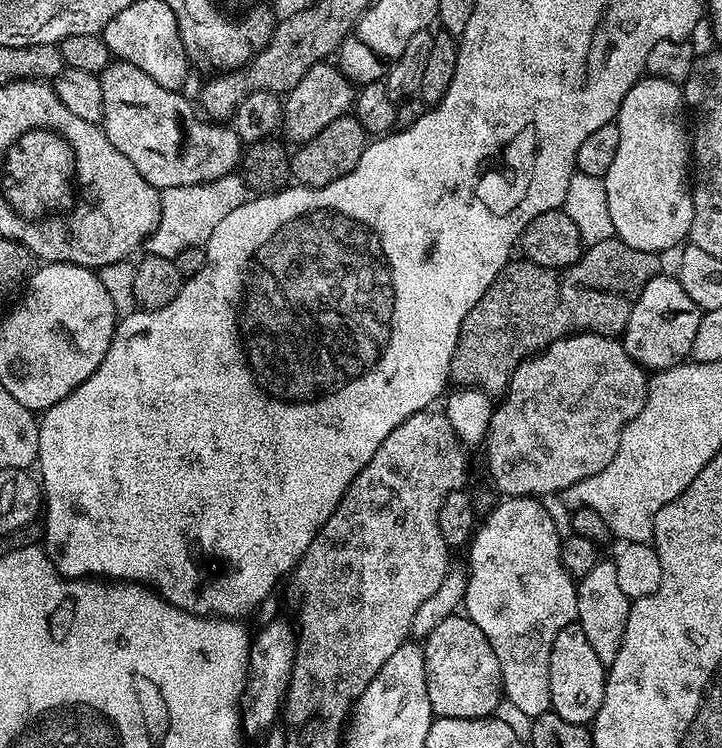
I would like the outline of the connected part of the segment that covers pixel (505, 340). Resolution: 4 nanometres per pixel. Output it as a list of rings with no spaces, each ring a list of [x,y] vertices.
[[[615,238],[591,245],[578,262],[565,268],[547,268],[527,258],[519,259],[513,259],[500,271],[486,294],[478,298],[474,310],[466,314],[458,334],[454,358],[448,367],[453,385],[478,388],[487,394],[500,394],[508,387],[512,372],[522,361],[544,351],[555,340],[575,336],[577,332],[619,337],[630,322],[630,314],[634,314],[634,302],[638,302],[646,282],[662,272],[661,257],[657,253],[634,250]]]

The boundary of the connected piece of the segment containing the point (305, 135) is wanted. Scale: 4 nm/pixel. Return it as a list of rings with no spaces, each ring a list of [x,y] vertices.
[[[321,62],[319,64],[315,64],[314,66],[310,66],[310,70],[306,70],[306,74],[302,74],[302,82],[298,82],[298,86],[294,86],[287,92],[287,94],[283,97],[282,100],[282,132],[285,132],[286,135],[289,136],[290,139],[293,140],[293,145],[299,146],[305,144],[310,138],[314,138],[318,135],[322,130],[326,130],[326,126],[330,126],[330,122],[334,122],[338,119],[339,116],[347,116],[349,115],[350,109],[354,104],[354,85],[351,80],[348,79],[347,76],[343,76],[340,73],[339,67],[335,63],[332,62]]]

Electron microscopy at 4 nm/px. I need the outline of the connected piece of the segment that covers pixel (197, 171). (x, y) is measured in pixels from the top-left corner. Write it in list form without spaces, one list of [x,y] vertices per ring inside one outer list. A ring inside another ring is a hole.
[[[113,59],[99,74],[102,86],[102,127],[106,138],[114,142],[114,150],[122,150],[130,162],[134,162],[134,170],[150,182],[157,190],[170,187],[194,186],[195,184],[214,182],[215,179],[233,174],[237,171],[242,145],[231,126],[220,122],[209,122],[187,100],[180,90],[163,88],[150,78],[150,74],[142,74],[138,66],[125,60]]]

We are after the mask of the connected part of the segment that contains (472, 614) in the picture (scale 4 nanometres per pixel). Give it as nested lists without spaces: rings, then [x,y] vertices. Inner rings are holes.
[[[509,496],[499,502],[501,504],[485,520],[483,517],[467,545],[468,568],[462,612],[479,626],[488,640],[494,642],[507,703],[535,718],[549,712],[552,706],[550,650],[560,631],[575,621],[577,581],[562,566],[562,532],[556,527],[555,515],[551,511],[548,513],[539,499],[530,496]]]

